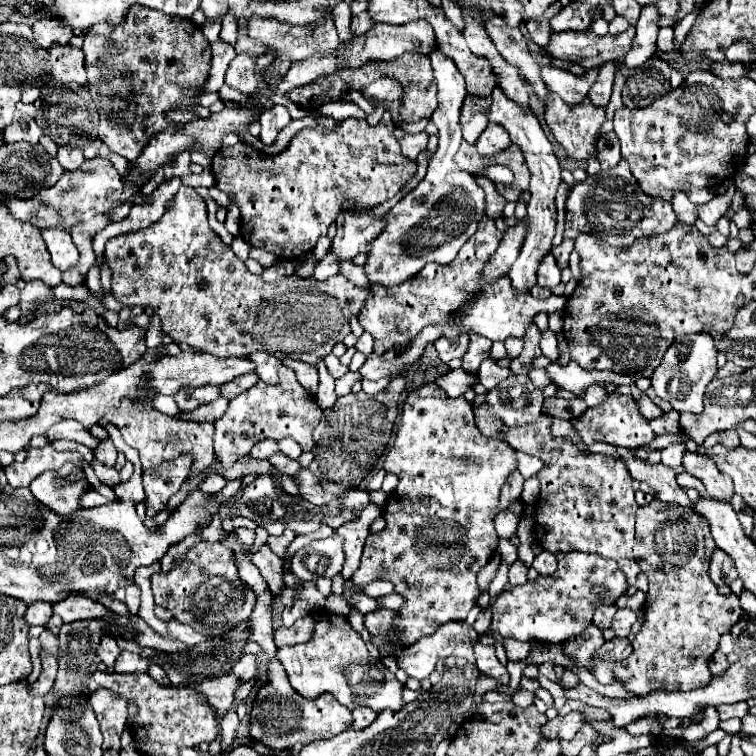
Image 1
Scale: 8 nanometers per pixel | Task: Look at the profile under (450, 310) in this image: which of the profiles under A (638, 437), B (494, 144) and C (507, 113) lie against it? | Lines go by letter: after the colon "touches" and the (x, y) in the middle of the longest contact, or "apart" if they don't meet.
A: apart
B: apart
C: touches (513, 288)

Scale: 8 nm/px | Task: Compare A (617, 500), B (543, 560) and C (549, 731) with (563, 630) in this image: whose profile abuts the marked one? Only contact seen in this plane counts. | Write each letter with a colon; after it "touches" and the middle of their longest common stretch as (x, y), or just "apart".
A: touches (603, 557)
B: touches (551, 574)
C: apart

